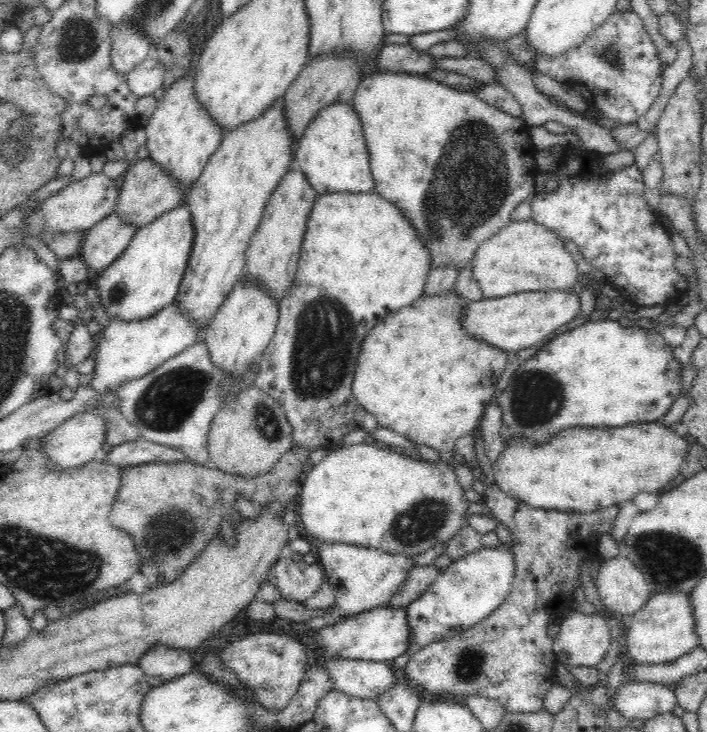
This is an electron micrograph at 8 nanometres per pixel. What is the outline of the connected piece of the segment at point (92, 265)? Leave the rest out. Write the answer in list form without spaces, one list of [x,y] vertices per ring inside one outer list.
[[[110,214],[84,232],[80,257],[90,270],[102,272],[121,256],[136,231],[133,226],[125,226],[116,214]]]

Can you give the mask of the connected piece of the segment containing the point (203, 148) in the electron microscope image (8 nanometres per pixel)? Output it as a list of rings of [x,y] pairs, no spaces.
[[[193,71],[186,73],[165,90],[144,127],[147,130],[145,146],[148,159],[174,177],[178,187],[182,187],[184,191],[180,196],[180,205],[186,205],[187,192],[202,174],[208,159],[216,152],[223,137],[220,125],[208,117],[204,107],[194,97]]]

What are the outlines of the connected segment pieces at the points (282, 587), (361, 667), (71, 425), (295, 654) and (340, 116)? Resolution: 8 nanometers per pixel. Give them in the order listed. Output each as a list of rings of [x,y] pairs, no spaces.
[[[286,553],[272,565],[263,582],[272,583],[278,589],[280,598],[304,603],[325,582],[325,574],[320,563],[294,561]]]
[[[330,659],[322,665],[329,672],[336,691],[360,700],[378,702],[378,697],[390,692],[391,686],[396,682],[392,668],[385,662]]]
[[[92,411],[76,413],[38,439],[42,443],[42,448],[38,451],[42,451],[42,455],[48,457],[52,465],[60,469],[79,467],[99,457],[102,443],[105,441],[104,421],[100,415],[94,415]]]
[[[250,634],[234,644],[220,648],[220,659],[236,672],[244,686],[252,689],[262,708],[278,714],[296,695],[304,673],[308,671],[309,655],[304,646],[290,634]]]
[[[332,103],[324,107],[315,119],[306,127],[303,135],[297,140],[293,152],[293,161],[289,164],[290,170],[300,170],[306,181],[310,183],[316,196],[332,193],[370,193],[373,190],[374,179],[371,175],[368,149],[362,134],[362,125],[356,109],[350,103]]]

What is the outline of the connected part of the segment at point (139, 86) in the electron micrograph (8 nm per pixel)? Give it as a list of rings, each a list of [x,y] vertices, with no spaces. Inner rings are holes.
[[[144,59],[126,77],[128,87],[136,97],[150,96],[162,86],[165,68],[160,60]]]

